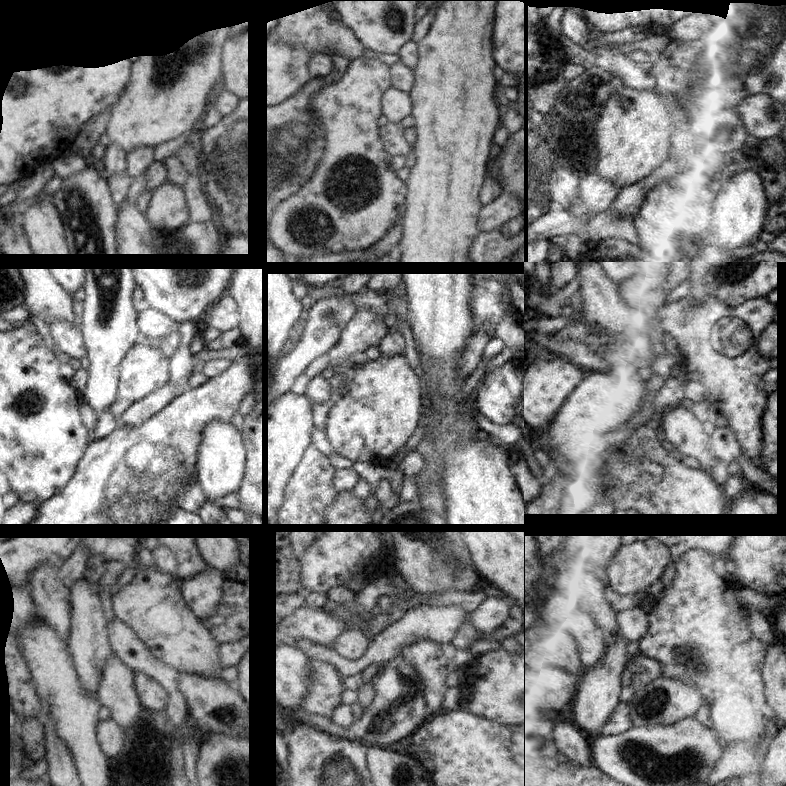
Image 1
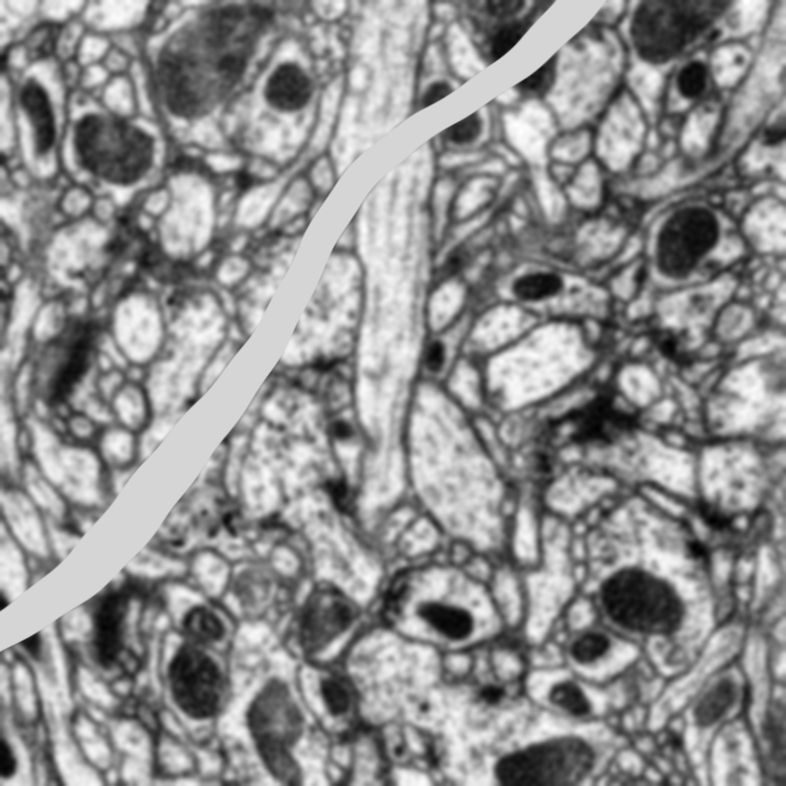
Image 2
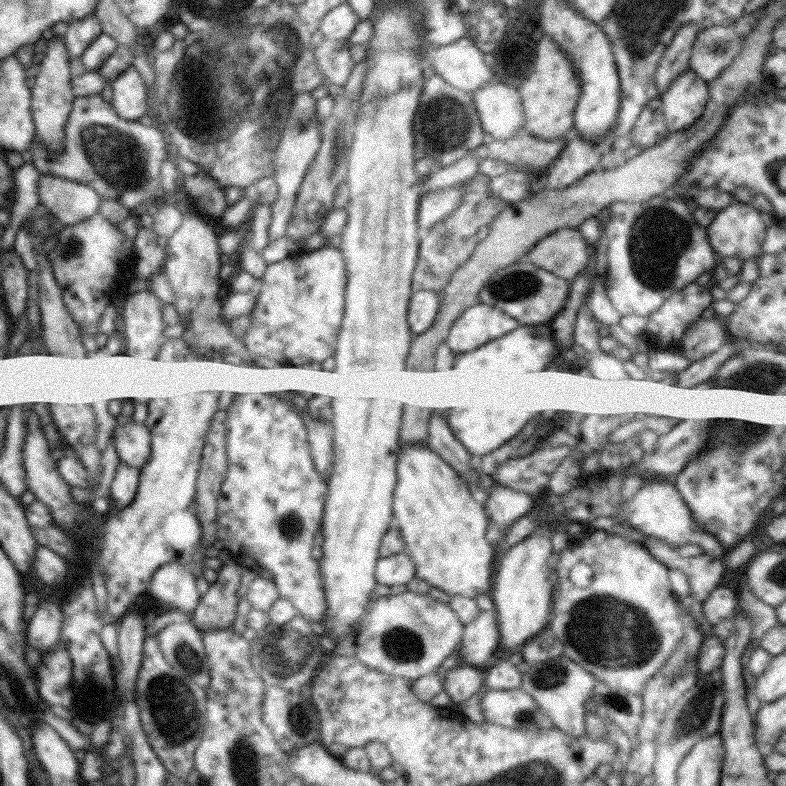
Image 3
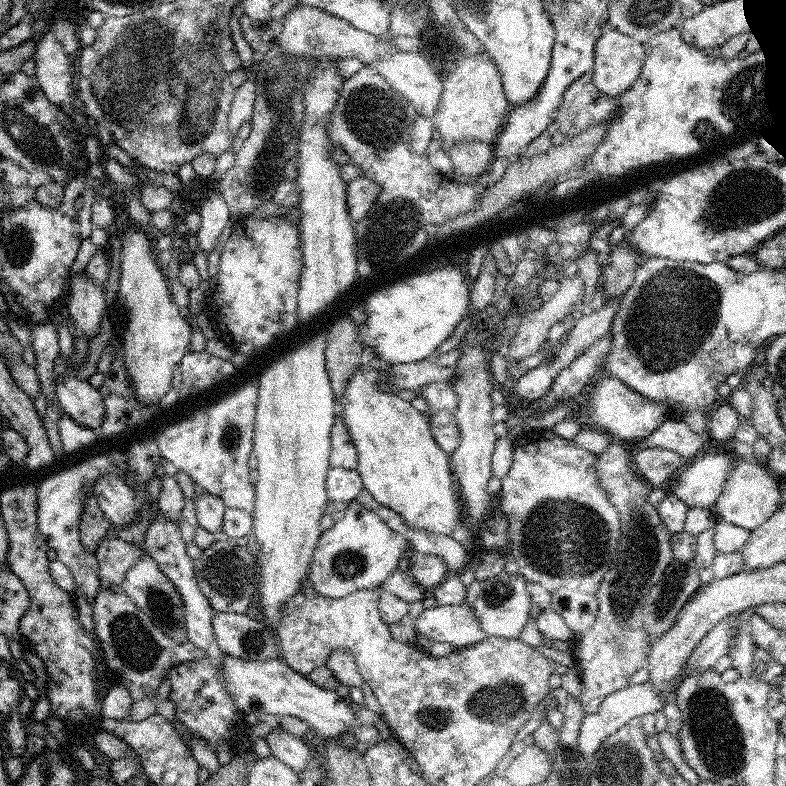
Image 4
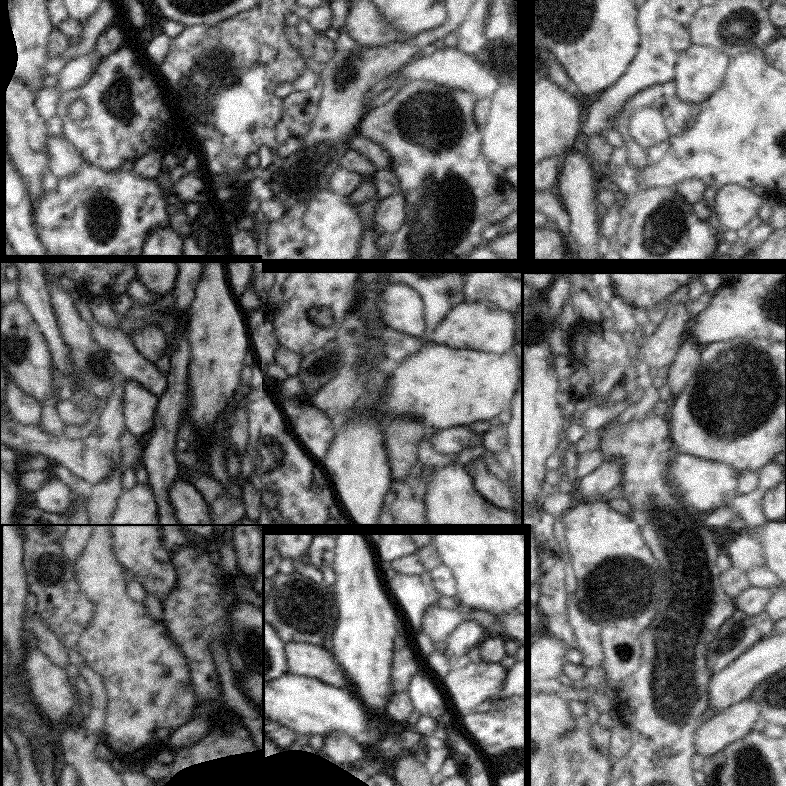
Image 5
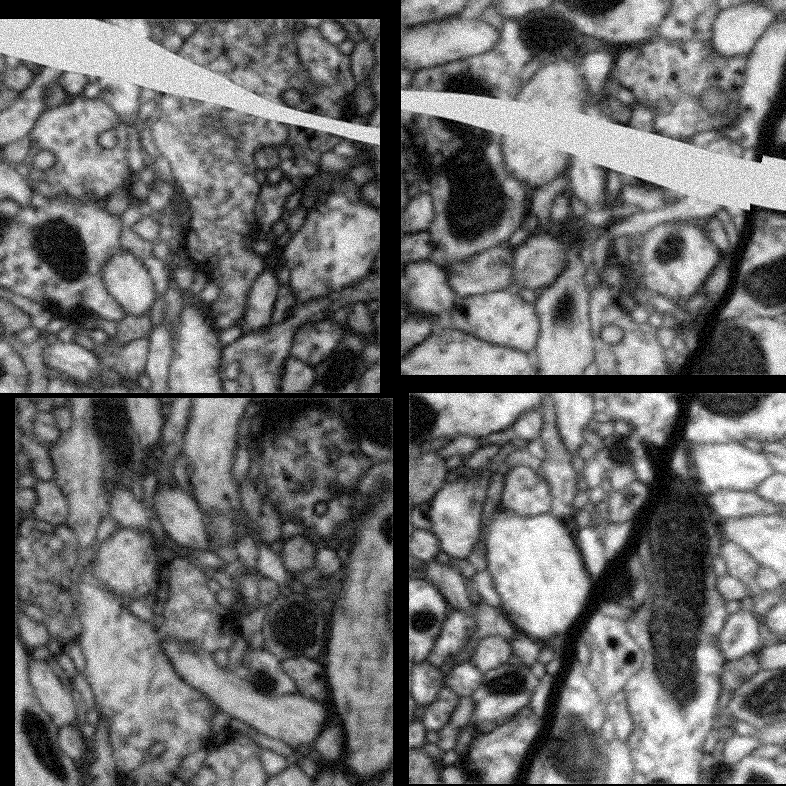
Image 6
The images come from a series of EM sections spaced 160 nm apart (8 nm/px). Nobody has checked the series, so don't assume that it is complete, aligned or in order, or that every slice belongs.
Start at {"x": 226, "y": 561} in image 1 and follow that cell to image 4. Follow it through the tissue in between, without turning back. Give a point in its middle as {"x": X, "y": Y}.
{"x": 79, "y": 399}

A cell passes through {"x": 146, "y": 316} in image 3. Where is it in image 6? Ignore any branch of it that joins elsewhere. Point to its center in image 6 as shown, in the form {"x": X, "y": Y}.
{"x": 134, "y": 292}

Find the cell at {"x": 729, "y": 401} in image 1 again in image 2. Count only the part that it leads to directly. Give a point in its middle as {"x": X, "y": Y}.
{"x": 684, "y": 321}

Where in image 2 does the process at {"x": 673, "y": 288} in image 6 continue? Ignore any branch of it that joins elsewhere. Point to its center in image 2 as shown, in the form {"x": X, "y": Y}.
{"x": 692, "y": 242}

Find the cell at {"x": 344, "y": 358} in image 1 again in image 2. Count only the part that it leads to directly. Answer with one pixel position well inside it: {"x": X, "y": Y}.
{"x": 297, "y": 201}

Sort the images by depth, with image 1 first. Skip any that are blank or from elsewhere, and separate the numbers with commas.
1, 2, 3, 4, 5, 6

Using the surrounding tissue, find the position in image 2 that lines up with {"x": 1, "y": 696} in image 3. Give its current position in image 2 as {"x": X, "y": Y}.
{"x": 25, "y": 673}

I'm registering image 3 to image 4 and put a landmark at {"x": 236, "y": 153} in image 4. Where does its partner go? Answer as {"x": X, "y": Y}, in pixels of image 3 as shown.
{"x": 303, "y": 171}

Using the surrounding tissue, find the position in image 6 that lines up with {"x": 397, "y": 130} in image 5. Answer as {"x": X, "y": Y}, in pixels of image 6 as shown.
{"x": 426, "y": 124}

